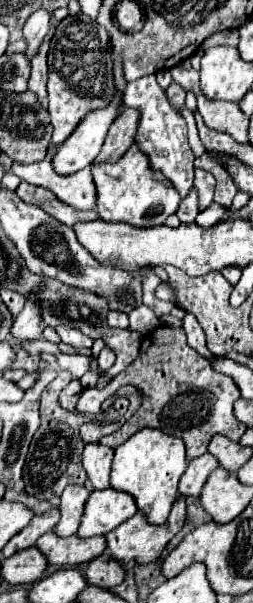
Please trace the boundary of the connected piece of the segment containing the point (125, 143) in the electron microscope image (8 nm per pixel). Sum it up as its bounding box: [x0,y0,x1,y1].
[95,108,139,164]

